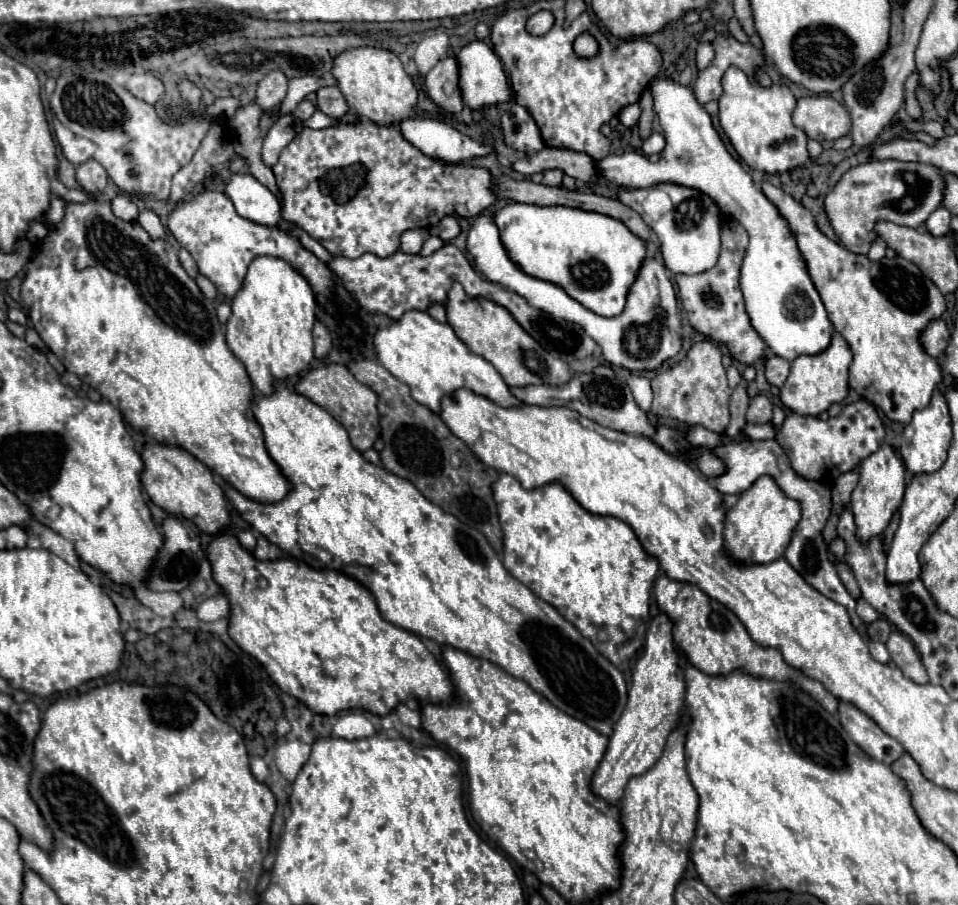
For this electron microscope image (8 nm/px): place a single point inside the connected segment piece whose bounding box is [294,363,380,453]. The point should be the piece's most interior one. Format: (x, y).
(353, 405)

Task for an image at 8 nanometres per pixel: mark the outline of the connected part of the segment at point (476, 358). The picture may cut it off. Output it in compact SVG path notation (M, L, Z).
M406 311L392 325L378 329L374 333L374 351L378 361L402 383L410 387L410 395L432 409L434 413L440 407L440 399L444 393L456 391L460 387L468 387L478 395L488 397L490 401L512 407L522 405L514 395L510 395L508 385L500 377L500 373L480 355L468 351L468 347L456 337L450 325L438 323L426 311Z

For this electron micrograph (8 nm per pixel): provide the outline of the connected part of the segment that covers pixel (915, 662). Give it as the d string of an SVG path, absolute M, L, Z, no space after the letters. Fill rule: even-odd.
M894 631L890 635L890 639L886 641L888 653L894 661L894 665L904 673L904 677L912 679L914 683L926 683L928 681L928 673L920 661L920 655L914 647L914 643L902 635L900 631Z

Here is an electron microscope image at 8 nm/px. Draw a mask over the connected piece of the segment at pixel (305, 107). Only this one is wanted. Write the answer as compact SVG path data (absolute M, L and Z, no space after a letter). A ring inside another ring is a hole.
M304 99L298 107L296 107L296 111L294 111L294 115L300 119L300 121L306 121L306 119L310 119L312 117L312 113L316 111L316 107L308 101L308 99Z

